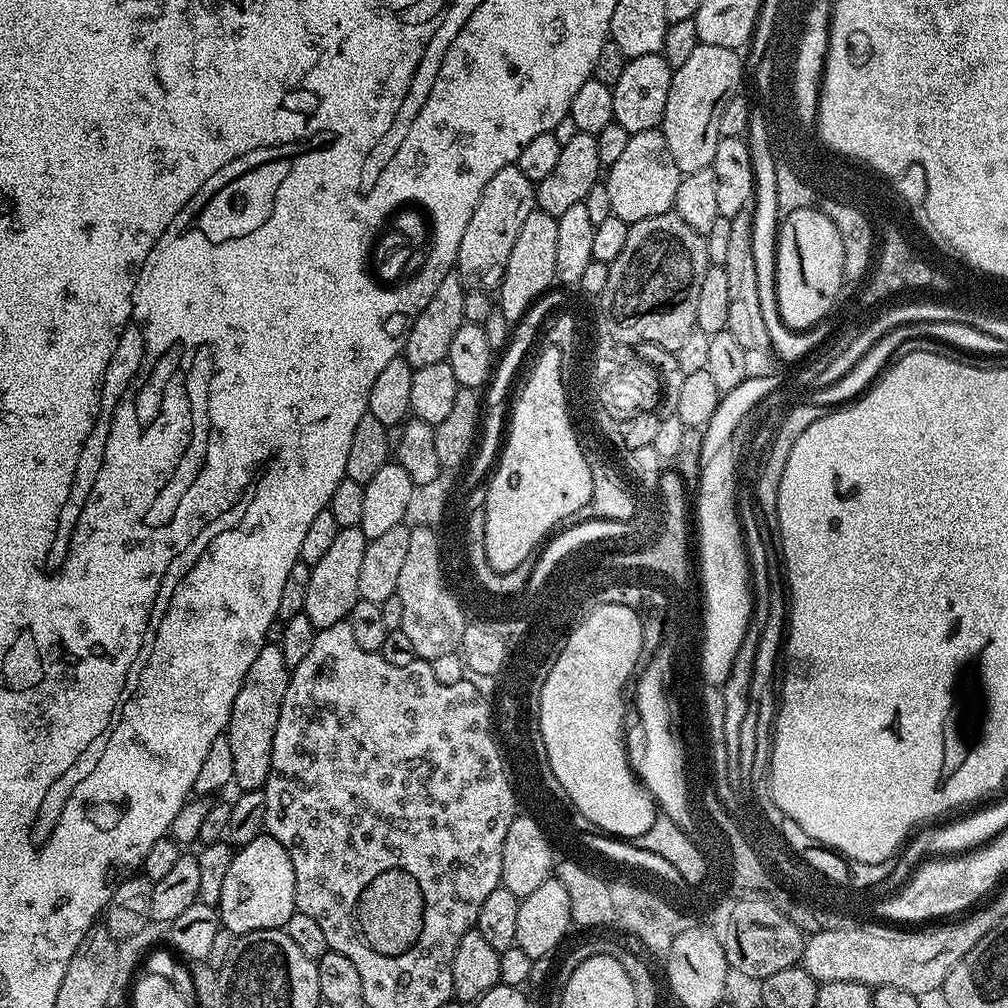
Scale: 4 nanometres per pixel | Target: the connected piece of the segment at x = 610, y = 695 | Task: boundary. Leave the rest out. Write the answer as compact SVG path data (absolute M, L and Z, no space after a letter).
M621 604L598 606L598 610L594 610L577 632L571 635L567 650L562 653L558 662L554 662L554 670L547 675L545 685L542 686L542 694L540 695L542 742L546 746L546 758L550 758L550 770L554 770L554 778L558 778L558 782L562 782L562 790L566 790L570 801L574 802L574 805L584 815L584 820L587 823L592 823L590 825L593 829L599 830L601 833L613 838L635 838L646 834L646 830L650 830L650 826L658 815L655 800L648 793L647 788L640 783L629 763L628 749L626 747L626 726L624 728L624 687L627 686L628 679L630 679L630 684L634 673L637 671L638 657L636 656L636 651L644 648L640 645L641 639L640 619L634 610L630 610L630 606L622 606Z

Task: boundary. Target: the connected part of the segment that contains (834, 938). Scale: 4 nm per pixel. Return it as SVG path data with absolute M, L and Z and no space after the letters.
M973 911L957 919L957 924L940 922L919 930L893 926L888 922L856 922L846 929L822 930L805 939L802 967L820 984L858 982L873 990L880 986L898 986L898 990L910 990L910 994L924 998L935 988L936 991L943 989L950 970L954 970L954 966L958 966L974 946L978 946L978 941L972 940L972 916L978 920L978 914Z

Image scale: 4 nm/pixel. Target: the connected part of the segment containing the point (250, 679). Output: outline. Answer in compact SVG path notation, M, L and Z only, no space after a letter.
M265 643L264 648L258 650L258 658L254 658L250 670L246 670L242 690L238 690L238 698L234 698L226 729L230 755L234 757L234 784L238 786L237 789L259 792L268 780L274 730L278 730L278 718L289 675L290 670L286 666L286 658L282 658L279 644Z

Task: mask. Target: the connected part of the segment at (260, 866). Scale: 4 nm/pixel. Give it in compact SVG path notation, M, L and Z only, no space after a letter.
M262 834L254 842L239 845L232 853L230 871L222 885L222 898L218 905L220 922L233 934L254 930L284 928L296 913L294 866L290 854L273 836Z

